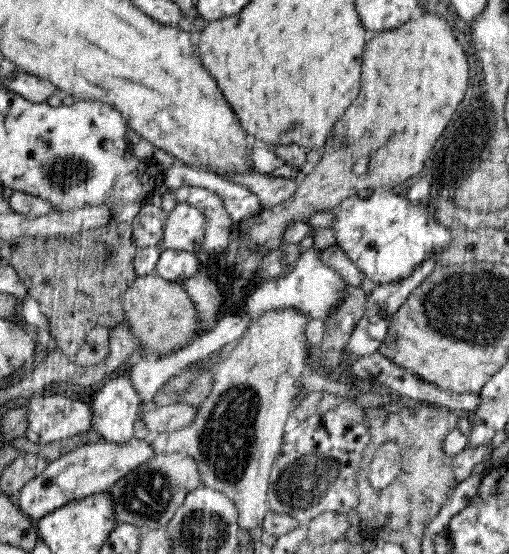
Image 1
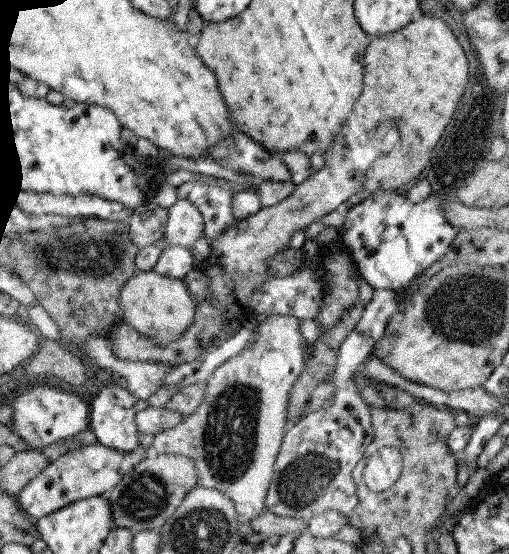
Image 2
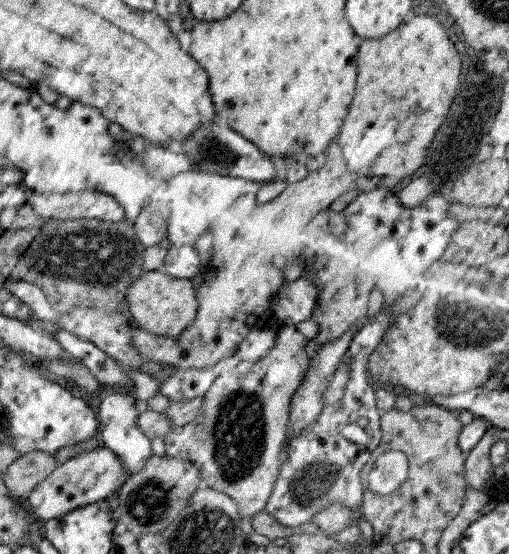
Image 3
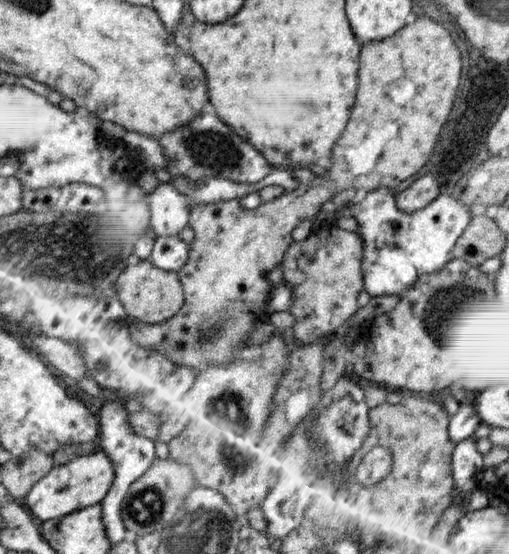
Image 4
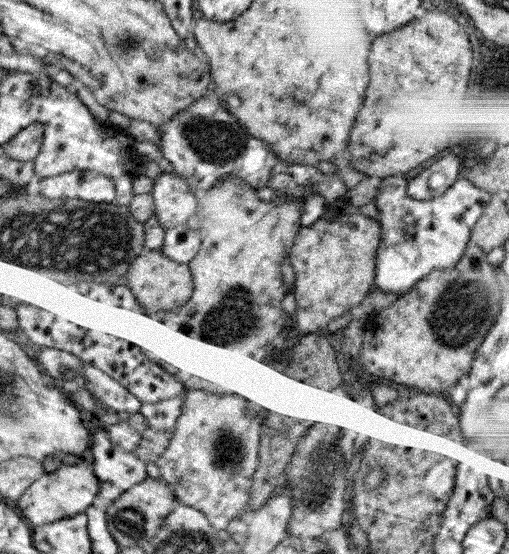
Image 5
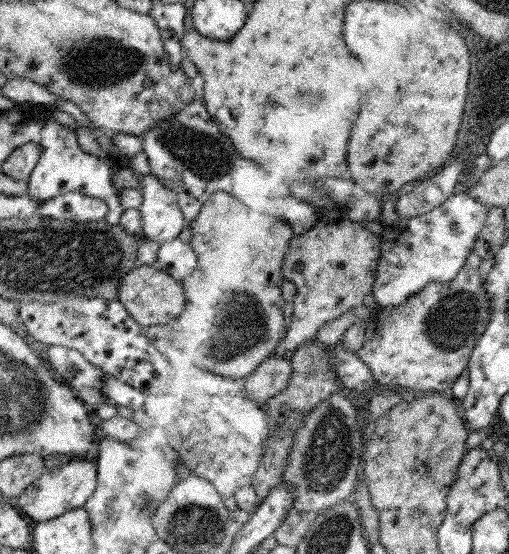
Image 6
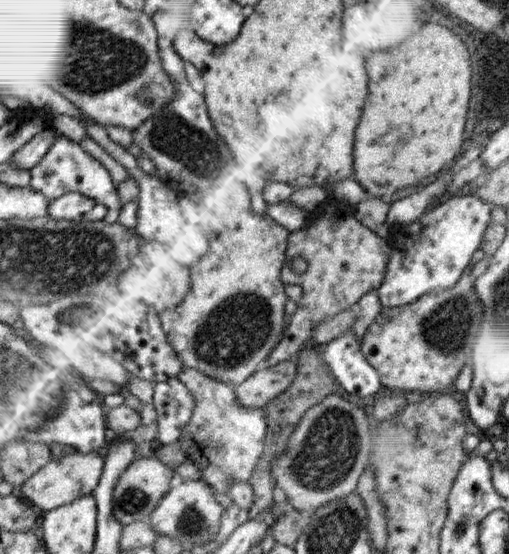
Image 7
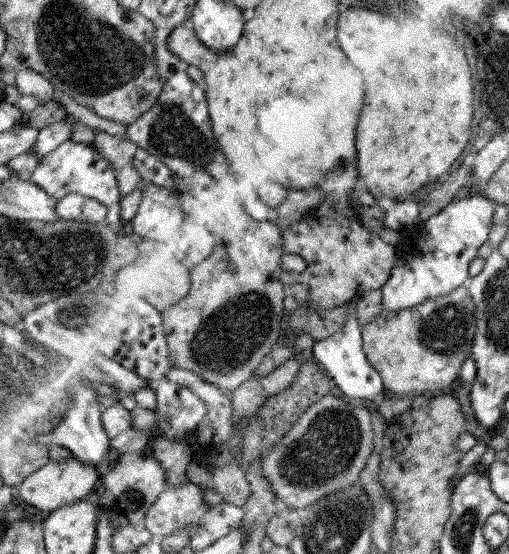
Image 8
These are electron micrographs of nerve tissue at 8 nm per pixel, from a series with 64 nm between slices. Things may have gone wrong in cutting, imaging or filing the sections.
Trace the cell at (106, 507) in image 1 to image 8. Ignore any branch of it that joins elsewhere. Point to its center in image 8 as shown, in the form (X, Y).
(69, 534)

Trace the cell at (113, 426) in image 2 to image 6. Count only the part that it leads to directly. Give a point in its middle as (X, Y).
(117, 462)

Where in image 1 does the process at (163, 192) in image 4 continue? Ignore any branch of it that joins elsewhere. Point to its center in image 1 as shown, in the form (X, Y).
(186, 228)

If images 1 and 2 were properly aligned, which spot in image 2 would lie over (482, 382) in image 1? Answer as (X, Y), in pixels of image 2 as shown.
(482, 382)

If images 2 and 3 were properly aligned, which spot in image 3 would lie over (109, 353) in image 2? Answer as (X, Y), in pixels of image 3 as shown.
(116, 356)

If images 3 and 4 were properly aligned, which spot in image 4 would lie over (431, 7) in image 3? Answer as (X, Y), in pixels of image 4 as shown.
(432, 6)

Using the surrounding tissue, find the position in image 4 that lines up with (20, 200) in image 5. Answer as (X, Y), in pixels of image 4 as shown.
(8, 213)

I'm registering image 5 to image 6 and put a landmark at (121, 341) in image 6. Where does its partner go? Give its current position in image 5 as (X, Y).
(119, 347)

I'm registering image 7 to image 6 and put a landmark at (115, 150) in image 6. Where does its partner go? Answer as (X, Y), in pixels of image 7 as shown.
(114, 150)

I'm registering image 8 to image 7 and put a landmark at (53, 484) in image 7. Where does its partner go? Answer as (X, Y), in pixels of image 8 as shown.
(53, 485)

